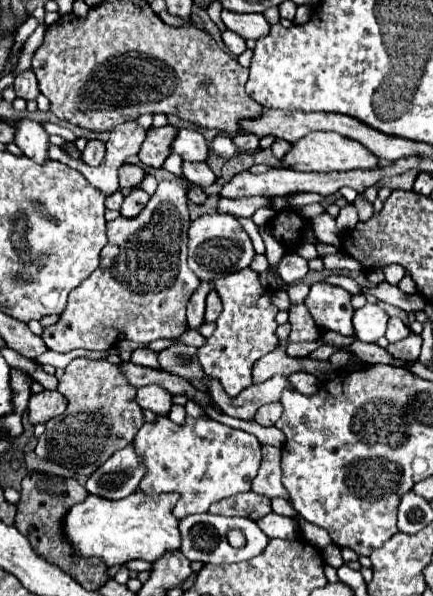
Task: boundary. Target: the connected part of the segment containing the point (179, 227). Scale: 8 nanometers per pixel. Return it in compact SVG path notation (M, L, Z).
M170 154L164 161L163 168L178 179L168 185L158 185L156 193L150 197L146 209L134 217L118 217L108 223L108 245L102 249L100 267L84 279L76 289L72 289L68 297L68 307L60 315L60 321L52 327L44 329L44 343L48 349L58 353L68 353L72 349L90 349L104 351L112 347L116 341L130 339L140 345L148 345L156 339L176 339L186 331L186 303L194 289L200 285L200 279L186 265L186 245L188 245L188 197L186 197L186 181L182 172L182 158Z

